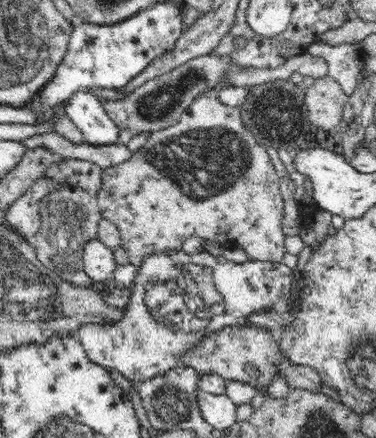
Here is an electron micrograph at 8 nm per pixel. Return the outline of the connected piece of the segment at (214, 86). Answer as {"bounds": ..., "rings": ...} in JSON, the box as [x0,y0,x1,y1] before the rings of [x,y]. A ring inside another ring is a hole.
{"bounds":[102,52,329,132],"rings":[[[213,52],[203,55],[179,65],[168,73],[155,77],[141,85],[136,91],[126,95],[121,100],[102,100],[103,108],[109,119],[119,130],[130,129],[136,132],[155,132],[166,129],[172,124],[180,122],[192,102],[205,91],[218,90],[218,85],[230,85],[248,88],[274,80],[285,80],[293,73],[310,75],[315,79],[326,76],[329,69],[326,60],[308,53],[299,56],[289,56],[284,65],[276,68],[258,69],[254,67],[240,67],[233,62],[231,55],[216,55]]]}

